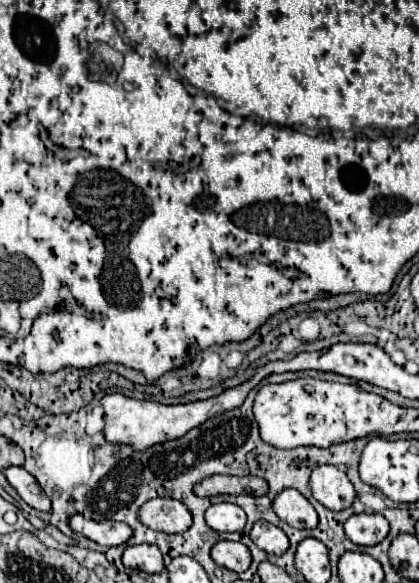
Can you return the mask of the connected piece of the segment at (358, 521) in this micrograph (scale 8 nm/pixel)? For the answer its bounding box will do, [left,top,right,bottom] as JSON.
[345,514,389,546]

